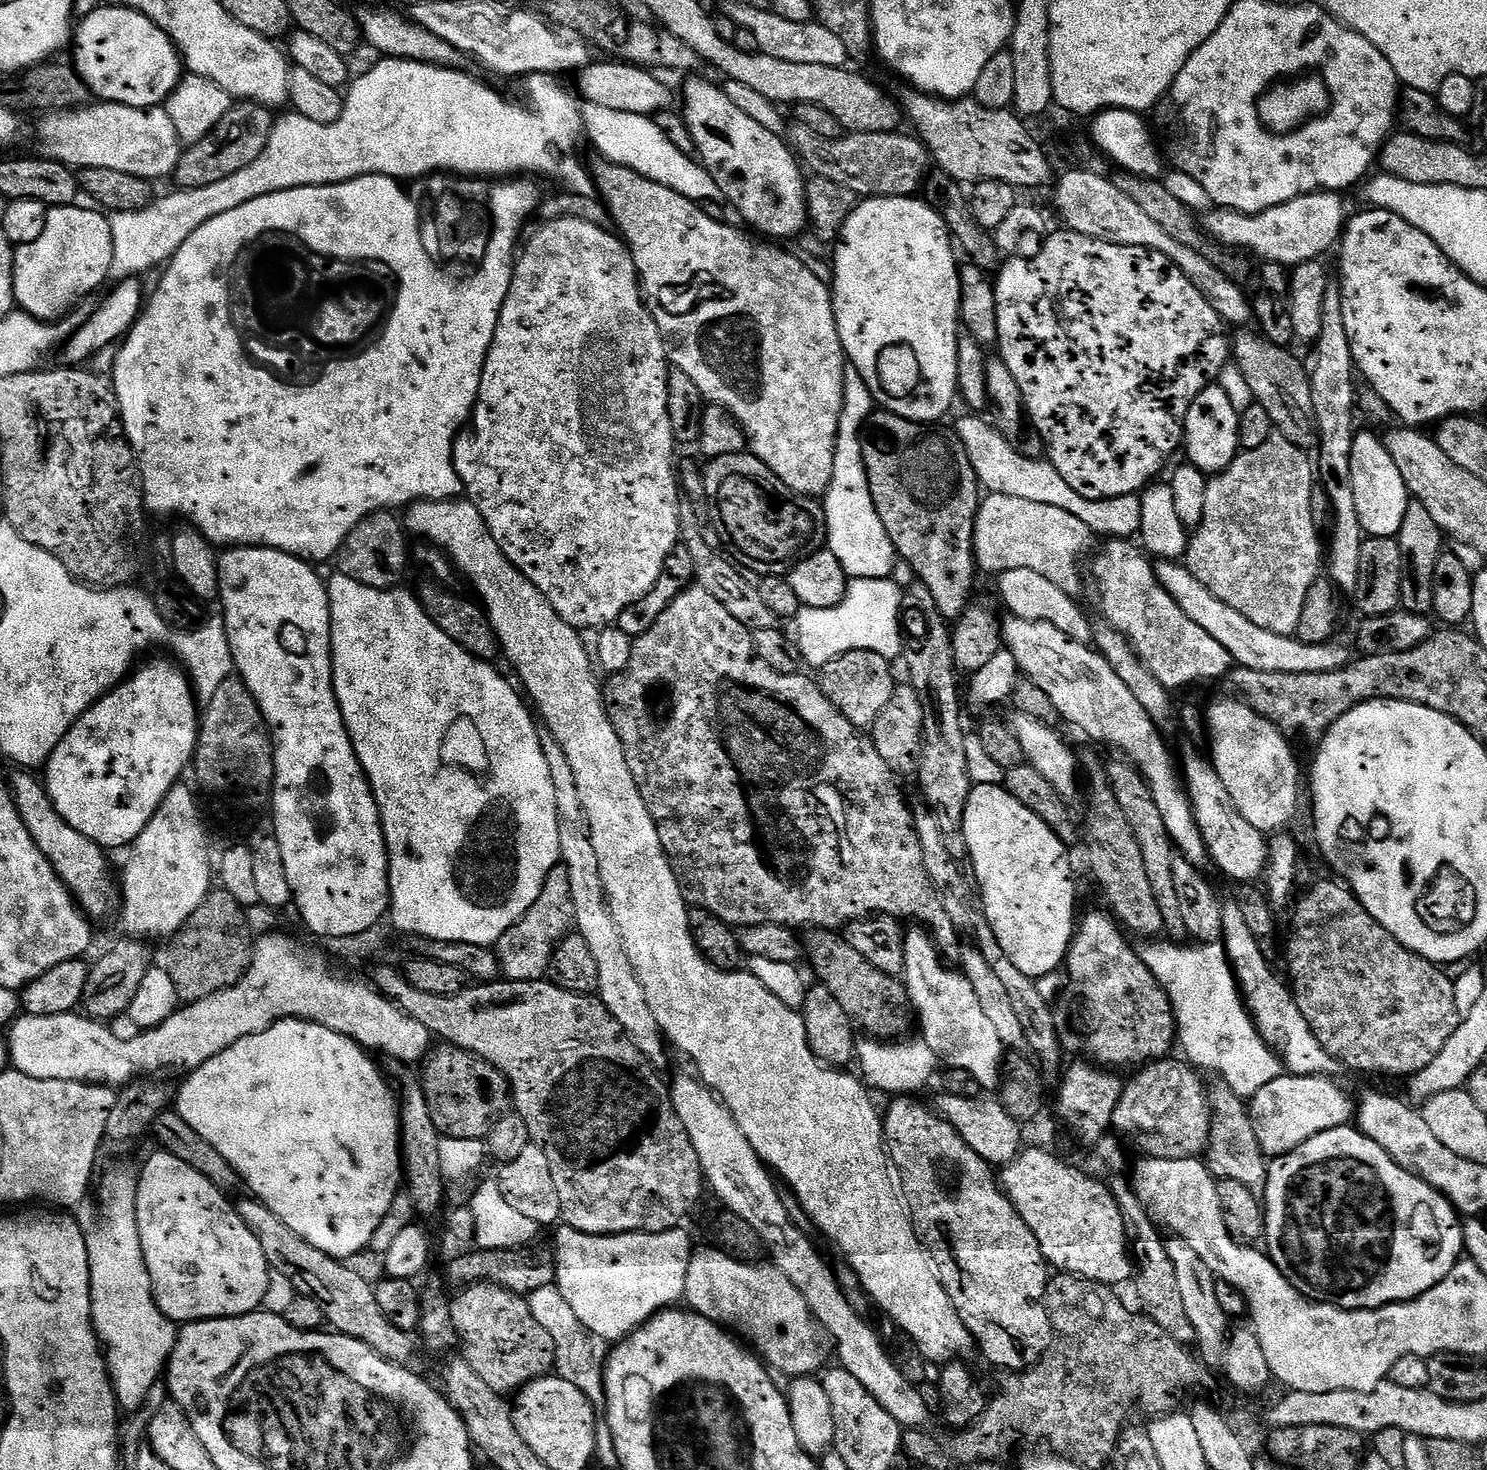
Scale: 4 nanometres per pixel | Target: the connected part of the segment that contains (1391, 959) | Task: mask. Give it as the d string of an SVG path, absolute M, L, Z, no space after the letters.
M1320 880L1304 897L1295 901L1292 912L1292 929L1288 932L1288 976L1292 995L1296 997L1298 1010L1306 1018L1310 1030L1318 1038L1318 1042L1330 1053L1334 1059L1340 1061L1345 1069L1353 1068L1356 1072L1377 1072L1380 1076L1404 1076L1411 1078L1415 1072L1420 1072L1438 1054L1442 1054L1442 1046L1450 1042L1454 1030L1458 1030L1462 1017L1454 1002L1453 977L1447 976L1443 967L1434 965L1426 958L1422 958L1417 952L1411 952L1406 946L1402 946L1380 923L1360 905L1358 897L1352 893L1352 889L1343 883L1332 880Z

